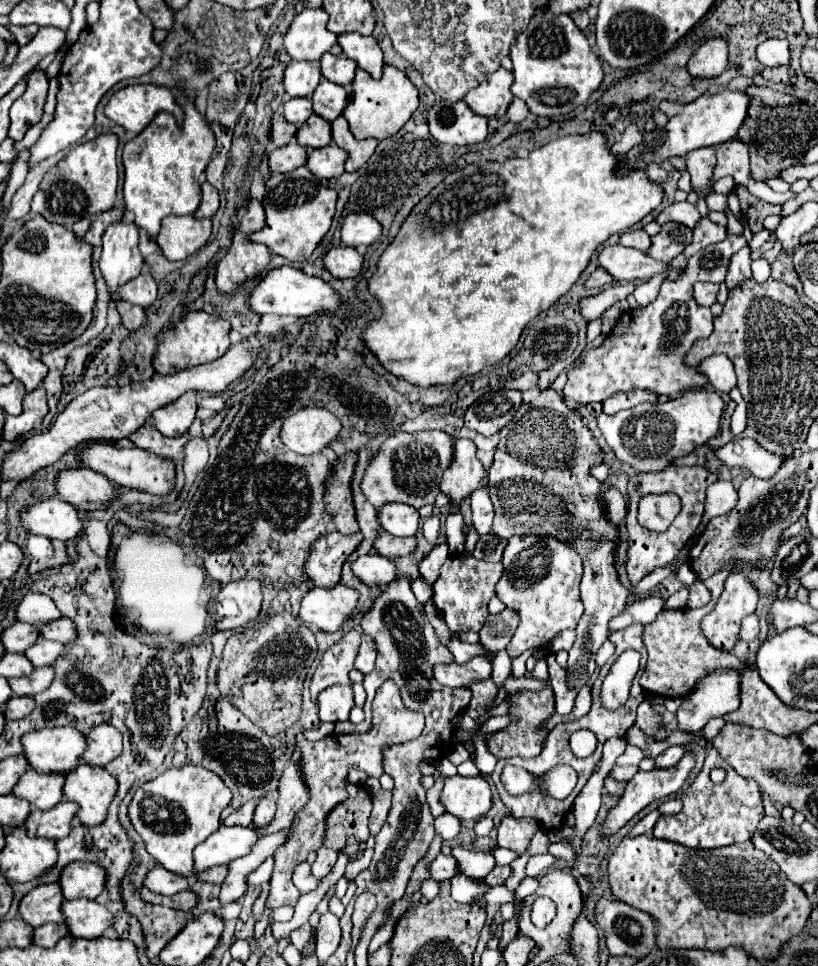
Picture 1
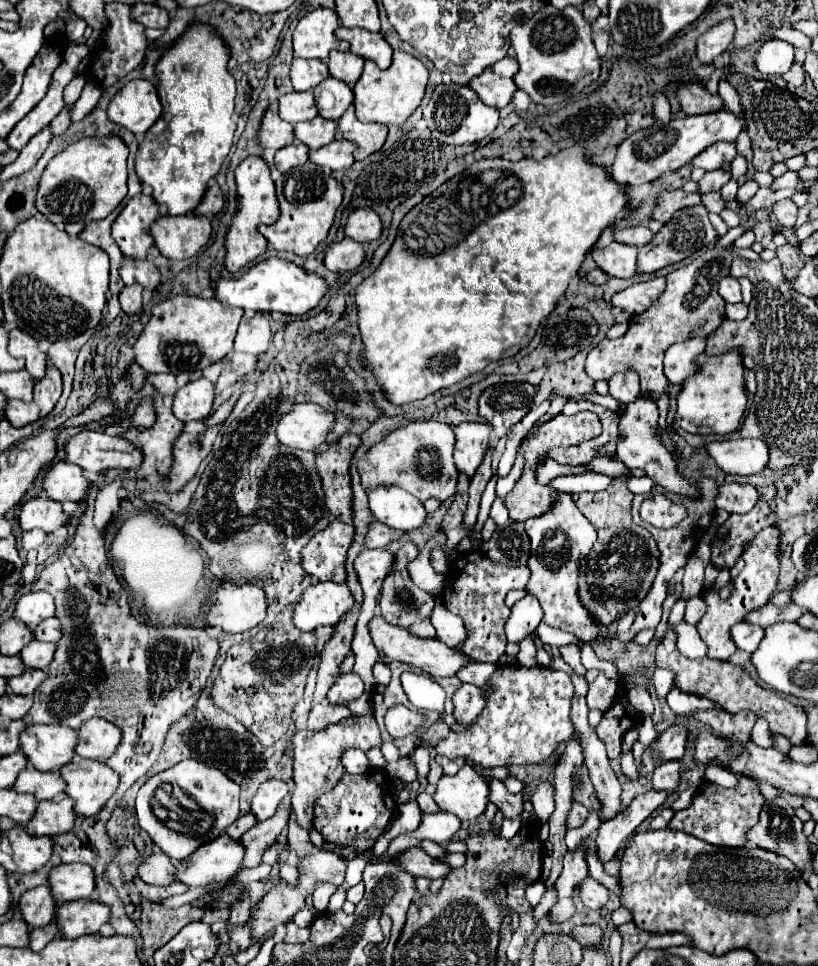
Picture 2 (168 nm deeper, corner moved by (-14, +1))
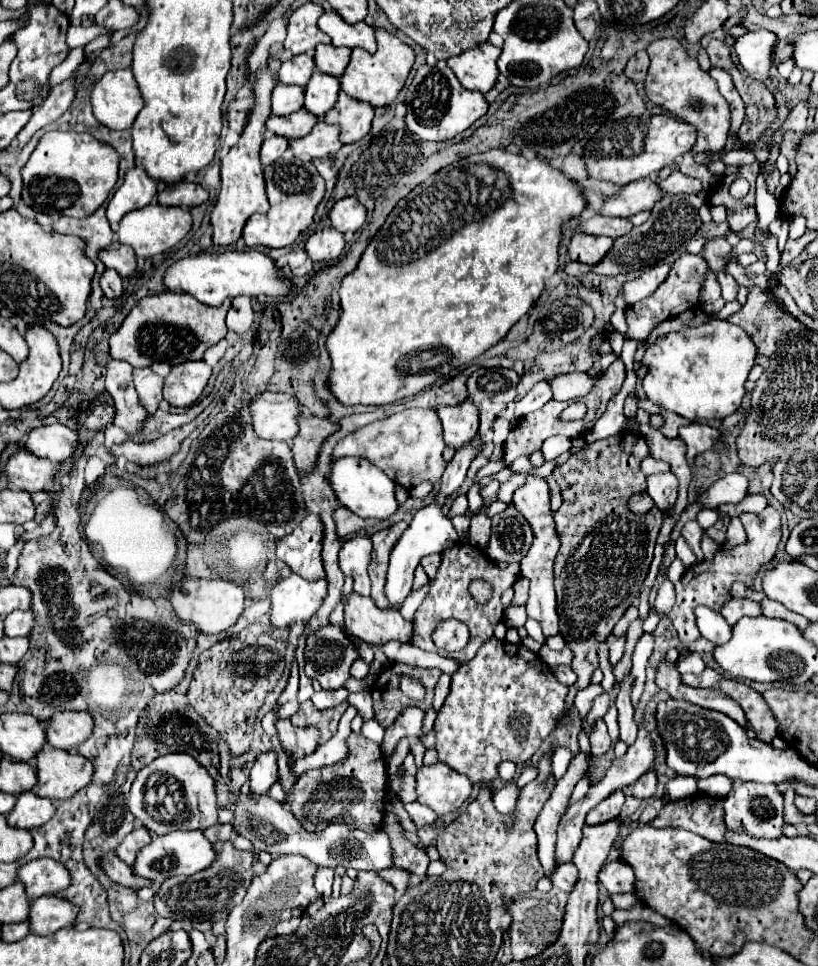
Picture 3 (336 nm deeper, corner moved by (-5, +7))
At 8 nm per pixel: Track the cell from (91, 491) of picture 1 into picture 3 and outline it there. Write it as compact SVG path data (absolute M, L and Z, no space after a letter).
M23 449L11 455L5 463L8 487L27 493L49 489L49 483L53 481L55 473L57 469L53 467L53 463L49 463L49 459L35 457Z

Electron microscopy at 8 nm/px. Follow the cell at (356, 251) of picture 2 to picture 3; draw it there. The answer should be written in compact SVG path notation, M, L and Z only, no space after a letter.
M333 227L317 229L305 243L305 251L311 257L311 261L333 261L341 255L343 247L345 247L343 233L339 233Z

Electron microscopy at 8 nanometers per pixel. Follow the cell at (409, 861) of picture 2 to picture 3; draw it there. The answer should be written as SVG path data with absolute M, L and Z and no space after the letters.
M245 787L233 793L233 805L235 807L233 807L231 825L237 835L253 843L255 851L267 851L271 855L297 853L307 857L315 865L325 865L325 867L343 865L343 867L353 867L357 871L381 871L393 865L389 837L383 831L365 833L345 823L333 823L327 825L321 833L309 833L299 825L299 821L283 803L271 799L269 795L253 797L253 793L249 793Z

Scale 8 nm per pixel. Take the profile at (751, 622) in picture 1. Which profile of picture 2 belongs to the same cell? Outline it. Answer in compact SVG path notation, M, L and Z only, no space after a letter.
M738 623L732 627L732 641L738 649L744 649L748 653L754 653L758 649L758 643L762 641L762 627L750 625L750 623Z

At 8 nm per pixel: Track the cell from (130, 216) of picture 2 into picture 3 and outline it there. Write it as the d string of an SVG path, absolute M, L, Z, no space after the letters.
M143 167L127 169L123 185L113 193L107 207L107 219L111 227L115 227L125 213L149 205L155 199L155 195L157 195L157 185L145 173Z

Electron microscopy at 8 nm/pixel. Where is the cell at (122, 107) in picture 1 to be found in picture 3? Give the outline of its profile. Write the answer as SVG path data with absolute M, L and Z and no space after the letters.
M131 69L107 71L93 85L91 105L93 115L107 129L131 129L137 113L143 109L143 97Z

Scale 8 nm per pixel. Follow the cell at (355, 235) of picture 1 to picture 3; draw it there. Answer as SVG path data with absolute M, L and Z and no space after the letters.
M343 197L343 199L335 201L335 205L331 207L327 217L337 231L355 233L363 227L365 215L367 215L365 207L355 197Z

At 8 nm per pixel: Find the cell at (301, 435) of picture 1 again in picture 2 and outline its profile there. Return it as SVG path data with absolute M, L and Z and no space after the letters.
M296 403L278 423L278 441L292 449L318 451L332 431L336 415L316 403Z

